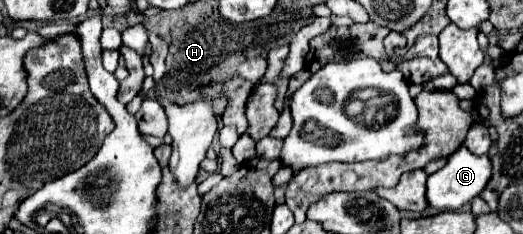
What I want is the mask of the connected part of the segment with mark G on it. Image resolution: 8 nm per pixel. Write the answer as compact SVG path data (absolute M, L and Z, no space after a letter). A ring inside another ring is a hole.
M460 146L448 158L448 162L442 170L438 170L436 174L430 174L428 192L426 192L428 202L432 208L438 208L438 210L458 210L486 188L490 174L492 174L492 166L490 166L488 156L474 156L466 146Z

